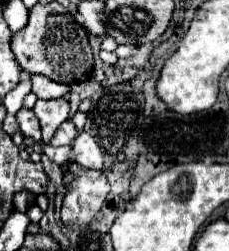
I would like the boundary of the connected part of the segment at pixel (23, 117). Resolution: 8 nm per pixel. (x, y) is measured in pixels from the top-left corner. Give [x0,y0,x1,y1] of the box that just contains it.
[17,109,41,141]

